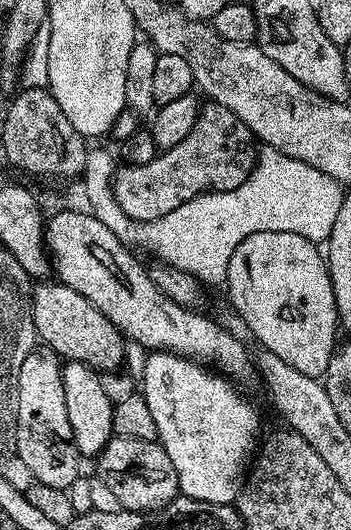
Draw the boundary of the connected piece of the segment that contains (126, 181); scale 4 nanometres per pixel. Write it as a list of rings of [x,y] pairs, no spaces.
[[[205,102],[194,129],[178,145],[161,150],[146,165],[117,166],[113,195],[122,212],[138,221],[154,221],[208,191],[229,191],[246,181],[256,163],[258,143],[252,130],[220,103]]]

